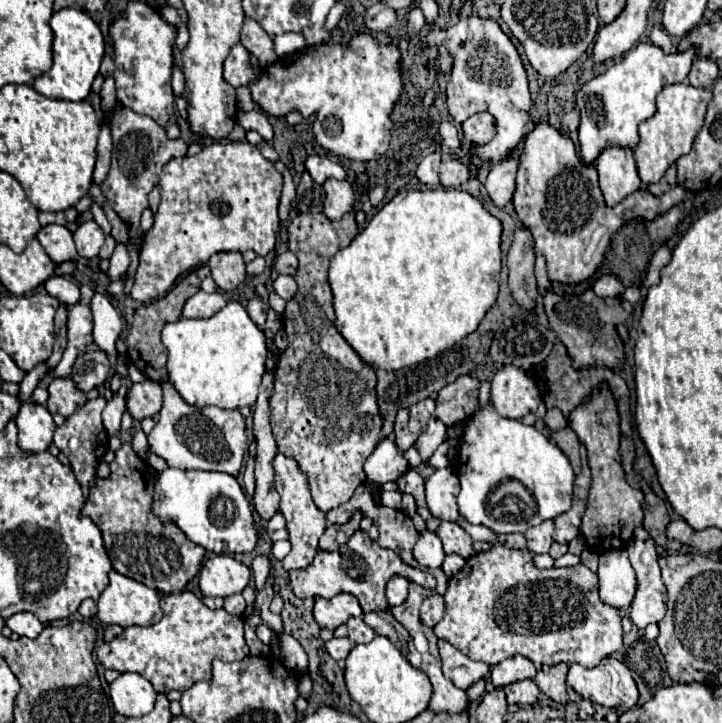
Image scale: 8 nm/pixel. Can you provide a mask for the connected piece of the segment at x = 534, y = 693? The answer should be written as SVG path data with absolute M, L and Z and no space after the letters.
M526 678L526 680L518 680L514 684L508 684L504 686L504 692L506 692L506 700L508 704L518 704L518 706L524 706L524 704L534 704L538 700L538 686L534 680Z

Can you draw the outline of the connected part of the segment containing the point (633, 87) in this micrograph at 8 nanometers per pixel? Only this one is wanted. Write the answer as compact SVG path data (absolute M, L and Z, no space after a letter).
M640 42L628 50L618 62L614 62L606 72L594 76L590 82L582 84L576 92L576 106L580 108L582 120L578 128L580 154L586 164L592 164L598 154L608 144L620 144L634 148L638 144L638 124L648 120L656 112L656 96L666 84L682 82L696 58L696 48L686 52L664 54L662 48Z

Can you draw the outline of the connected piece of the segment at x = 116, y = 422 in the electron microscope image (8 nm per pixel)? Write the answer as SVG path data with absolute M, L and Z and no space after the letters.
M114 394L102 412L102 422L110 436L114 436L120 430L120 420L122 420L124 410L126 410L126 400L122 396Z

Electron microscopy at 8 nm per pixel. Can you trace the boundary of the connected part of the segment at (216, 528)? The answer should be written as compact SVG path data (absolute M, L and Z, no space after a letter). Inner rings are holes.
M172 466L164 468L158 472L158 480L154 484L152 514L164 522L174 522L194 544L214 554L242 554L254 550L256 546L252 506L248 504L236 478L224 472L182 470ZM216 498L218 516L210 516L210 508Z

